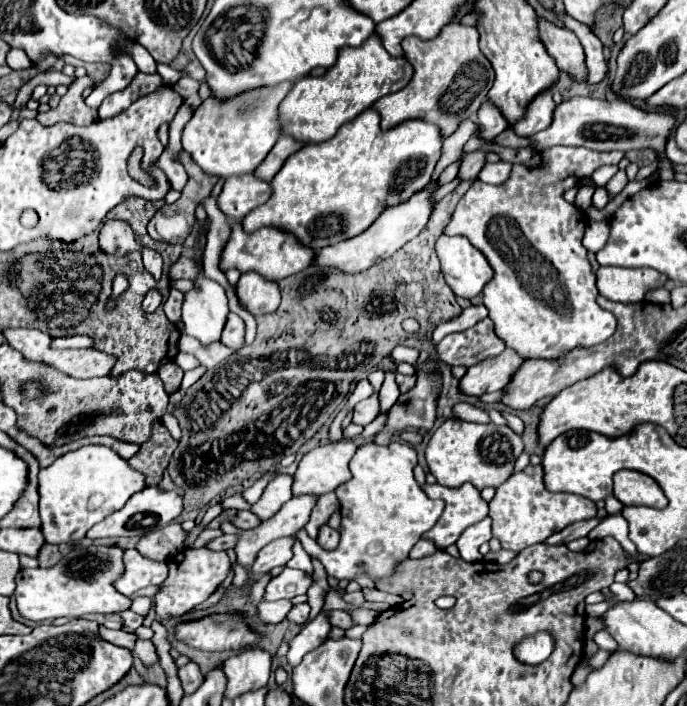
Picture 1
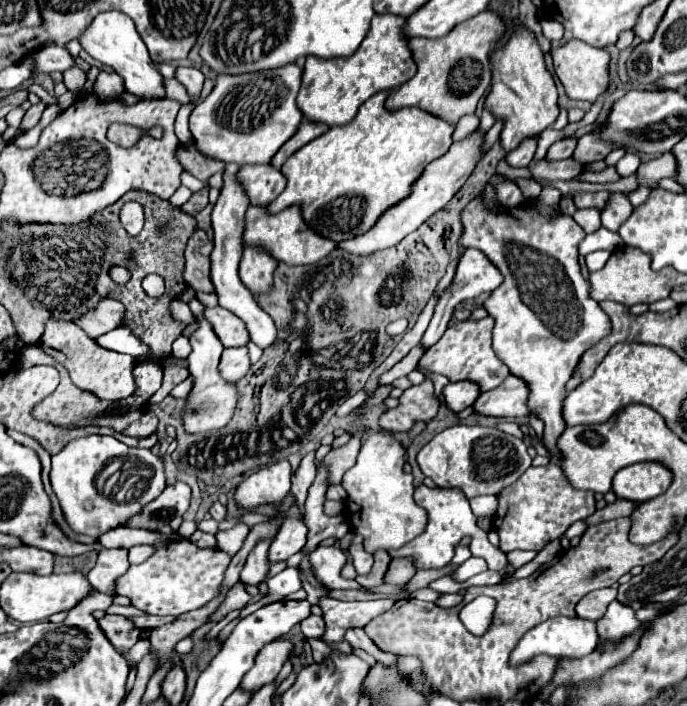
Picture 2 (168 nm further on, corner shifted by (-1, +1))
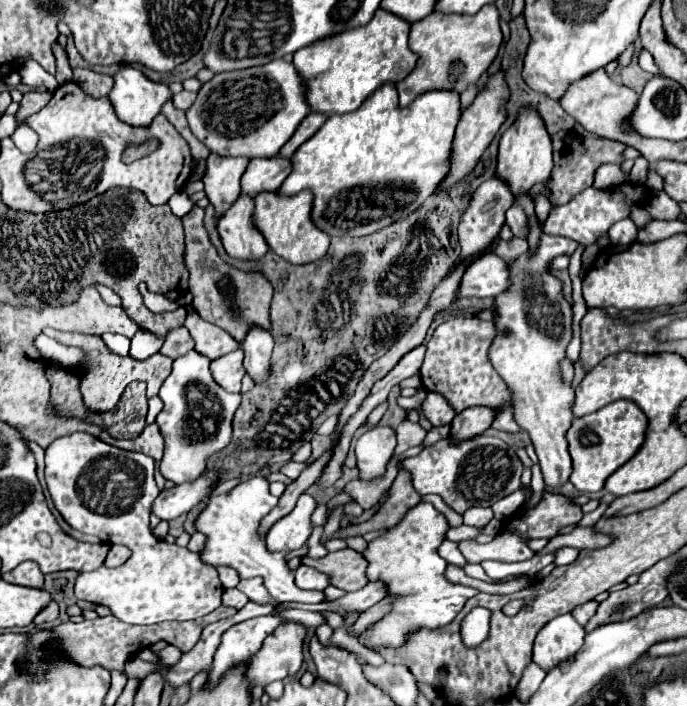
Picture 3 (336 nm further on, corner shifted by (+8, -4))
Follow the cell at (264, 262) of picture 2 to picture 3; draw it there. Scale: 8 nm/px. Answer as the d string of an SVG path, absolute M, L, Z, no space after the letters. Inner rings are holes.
M240 194L218 222L218 234L226 252L234 258L262 258L268 244L254 224L254 198Z

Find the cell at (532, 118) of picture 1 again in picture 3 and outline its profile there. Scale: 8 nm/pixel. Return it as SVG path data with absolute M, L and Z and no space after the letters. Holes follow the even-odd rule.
M490 178L476 188L470 206L464 210L458 224L458 240L462 246L462 254L458 260L464 260L466 256L478 256L480 252L484 252L484 248L488 248L488 244L492 244L492 240L496 240L504 226L504 214L512 204L514 196L508 192L508 186L498 178Z

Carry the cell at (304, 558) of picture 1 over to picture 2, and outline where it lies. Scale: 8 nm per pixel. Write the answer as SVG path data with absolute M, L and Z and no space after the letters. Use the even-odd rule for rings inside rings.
M287 567L285 571L277 573L275 577L267 579L269 585L269 595L259 599L259 601L251 601L247 607L241 609L241 617L257 611L259 607L271 603L271 601L281 601L285 599L289 593L295 593L301 589L301 577L299 577L299 567Z

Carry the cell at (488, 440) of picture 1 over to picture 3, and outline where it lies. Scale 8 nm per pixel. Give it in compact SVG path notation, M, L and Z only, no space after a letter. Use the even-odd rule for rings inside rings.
M476 436L458 446L452 446L448 440L438 440L418 456L406 458L402 468L410 472L412 486L420 496L438 494L458 514L464 514L472 506L492 506L500 498L516 492L522 486L520 476L524 470L516 452L504 440L492 436Z

